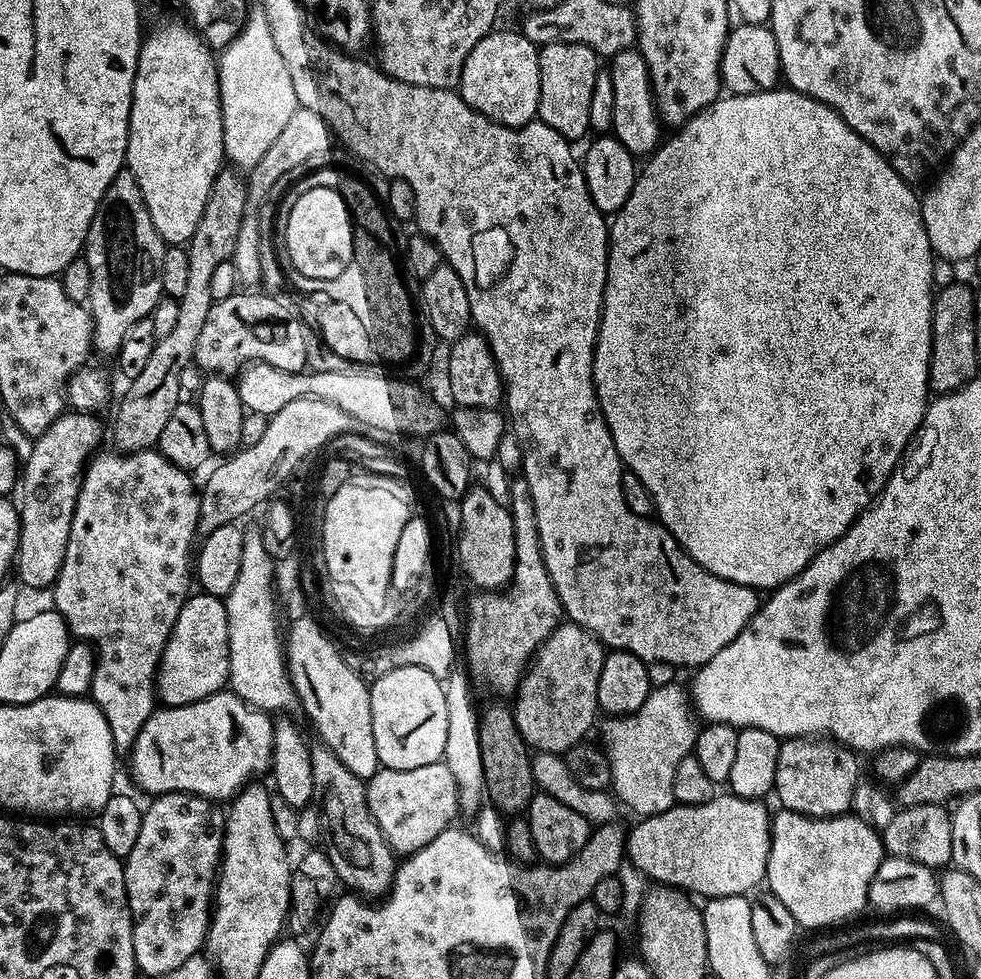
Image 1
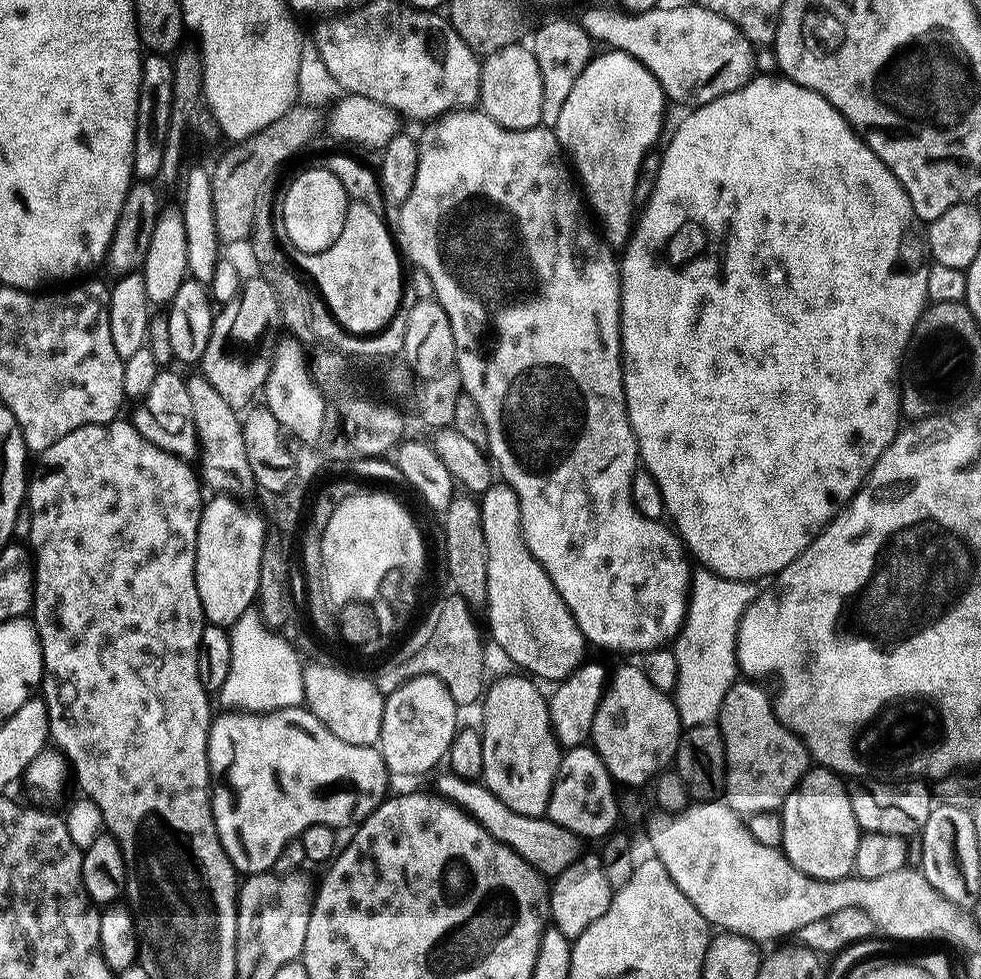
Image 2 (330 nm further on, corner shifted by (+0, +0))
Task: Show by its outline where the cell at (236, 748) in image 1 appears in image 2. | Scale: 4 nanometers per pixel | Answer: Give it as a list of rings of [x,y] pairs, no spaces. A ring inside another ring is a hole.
[[[307,707],[277,708],[275,712],[265,714],[220,714],[213,719],[212,728],[208,732],[208,768],[212,771],[212,813],[218,830],[218,838],[235,866],[237,873],[255,874],[275,869],[282,850],[293,842],[299,841],[300,835],[310,826],[325,824],[337,830],[343,830],[347,824],[359,826],[370,813],[389,795],[388,780],[390,773],[379,747],[367,744],[354,746],[350,742],[342,742],[338,734],[330,734],[326,726]]]

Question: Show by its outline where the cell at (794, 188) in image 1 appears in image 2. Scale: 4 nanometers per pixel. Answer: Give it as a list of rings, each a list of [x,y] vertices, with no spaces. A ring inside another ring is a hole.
[[[768,74],[763,77],[764,84],[758,79],[751,79],[738,90],[726,94],[722,98],[714,98],[714,102],[702,104],[691,109],[692,112],[676,128],[672,137],[669,135],[668,149],[660,156],[660,169],[656,184],[656,193],[649,198],[648,205],[643,207],[642,213],[635,221],[632,229],[632,239],[628,241],[619,259],[620,266],[620,351],[624,361],[624,393],[626,394],[626,406],[628,417],[632,423],[632,429],[636,435],[636,444],[640,448],[640,460],[643,467],[650,474],[654,474],[654,482],[658,482],[658,490],[662,490],[664,510],[671,527],[678,533],[681,541],[686,545],[687,551],[700,559],[699,563],[716,572],[727,580],[742,580],[745,582],[760,582],[763,576],[775,577],[806,546],[810,546],[817,532],[823,530],[838,513],[840,509],[860,491],[865,478],[870,470],[878,462],[878,458],[890,446],[890,442],[901,431],[902,413],[900,411],[900,385],[898,383],[902,375],[902,361],[908,351],[908,343],[912,337],[912,331],[917,321],[920,320],[926,305],[929,303],[926,294],[926,274],[929,261],[926,259],[926,240],[916,231],[921,231],[921,221],[916,219],[914,206],[910,206],[910,198],[894,178],[894,174],[870,150],[870,146],[861,136],[852,129],[852,125],[826,98],[822,98],[817,92],[806,90],[806,86],[798,86],[793,80],[789,80],[780,74]]]

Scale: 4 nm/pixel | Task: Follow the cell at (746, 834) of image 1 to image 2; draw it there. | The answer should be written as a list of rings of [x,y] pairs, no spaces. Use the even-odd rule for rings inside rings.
[[[448,770],[445,776],[437,778],[435,791],[468,813],[498,842],[510,846],[510,850],[514,850],[531,868],[536,869],[541,877],[560,876],[562,870],[566,870],[566,866],[570,866],[582,854],[581,837],[544,816],[527,816],[518,814],[518,810],[510,810],[510,806],[506,806],[506,802],[502,802],[502,798],[494,795],[479,779],[467,780]]]

